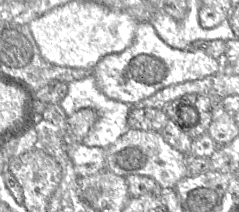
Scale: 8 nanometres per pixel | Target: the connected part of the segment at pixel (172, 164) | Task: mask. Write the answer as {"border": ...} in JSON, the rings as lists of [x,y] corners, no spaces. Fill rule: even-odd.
{"border":[[[130,128],[105,149],[105,168],[124,178],[130,175],[148,176],[160,189],[174,189],[181,179],[187,177],[187,157],[171,147],[160,132]]]}

